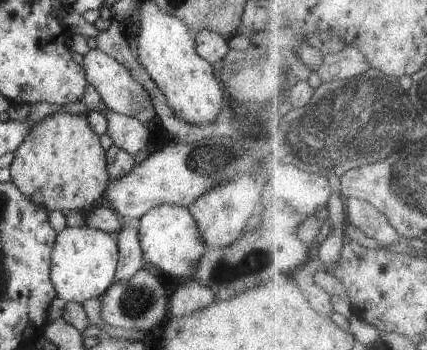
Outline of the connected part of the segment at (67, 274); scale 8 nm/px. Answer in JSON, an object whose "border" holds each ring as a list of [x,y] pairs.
{"border":[[[67,226],[58,232],[51,252],[49,272],[56,296],[65,302],[78,302],[79,304],[83,304],[90,298],[99,298],[115,281],[119,256],[117,250],[117,233],[109,234],[86,226]]]}

